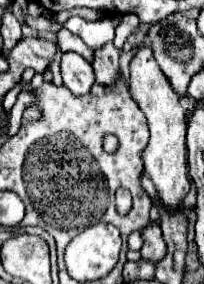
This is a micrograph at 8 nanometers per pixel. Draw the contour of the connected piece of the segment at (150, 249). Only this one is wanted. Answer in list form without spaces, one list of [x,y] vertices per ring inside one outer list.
[[[146,226],[142,230],[142,238],[144,238],[144,246],[142,246],[142,256],[150,262],[160,262],[166,256],[166,242],[162,238],[162,232],[156,226]]]

